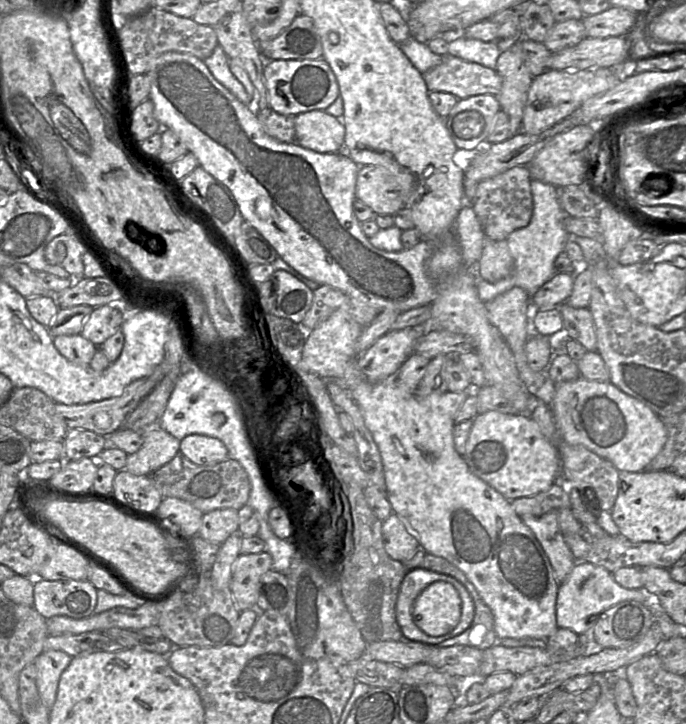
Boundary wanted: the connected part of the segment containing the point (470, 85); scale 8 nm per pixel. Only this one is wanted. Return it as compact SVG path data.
M451 55L422 76L429 92L446 92L458 99L482 94L497 96L502 87L496 70Z

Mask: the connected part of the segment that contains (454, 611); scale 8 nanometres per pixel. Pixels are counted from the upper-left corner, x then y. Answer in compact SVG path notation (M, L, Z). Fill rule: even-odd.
M436 581L428 585L416 598L412 617L425 634L438 637L451 632L459 623L461 599L448 582Z

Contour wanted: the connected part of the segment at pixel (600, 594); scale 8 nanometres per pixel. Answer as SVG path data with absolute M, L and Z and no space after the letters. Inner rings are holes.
M577 561L569 576L559 585L556 600L556 622L558 628L568 628L578 635L591 630L597 618L610 607L627 600L646 603L647 592L644 588L627 589L613 578L613 573L601 566L586 561Z

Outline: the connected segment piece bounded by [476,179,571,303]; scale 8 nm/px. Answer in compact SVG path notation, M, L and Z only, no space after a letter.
M536 179L531 180L533 212L530 222L526 227L514 230L506 238L510 253L514 258L515 269L512 275L495 283L481 279L477 275L478 295L484 303L513 287L524 289L531 297L556 273L554 261L564 251L566 242L571 238L564 227L563 221L566 214L560 205L558 192L559 189L551 184Z

